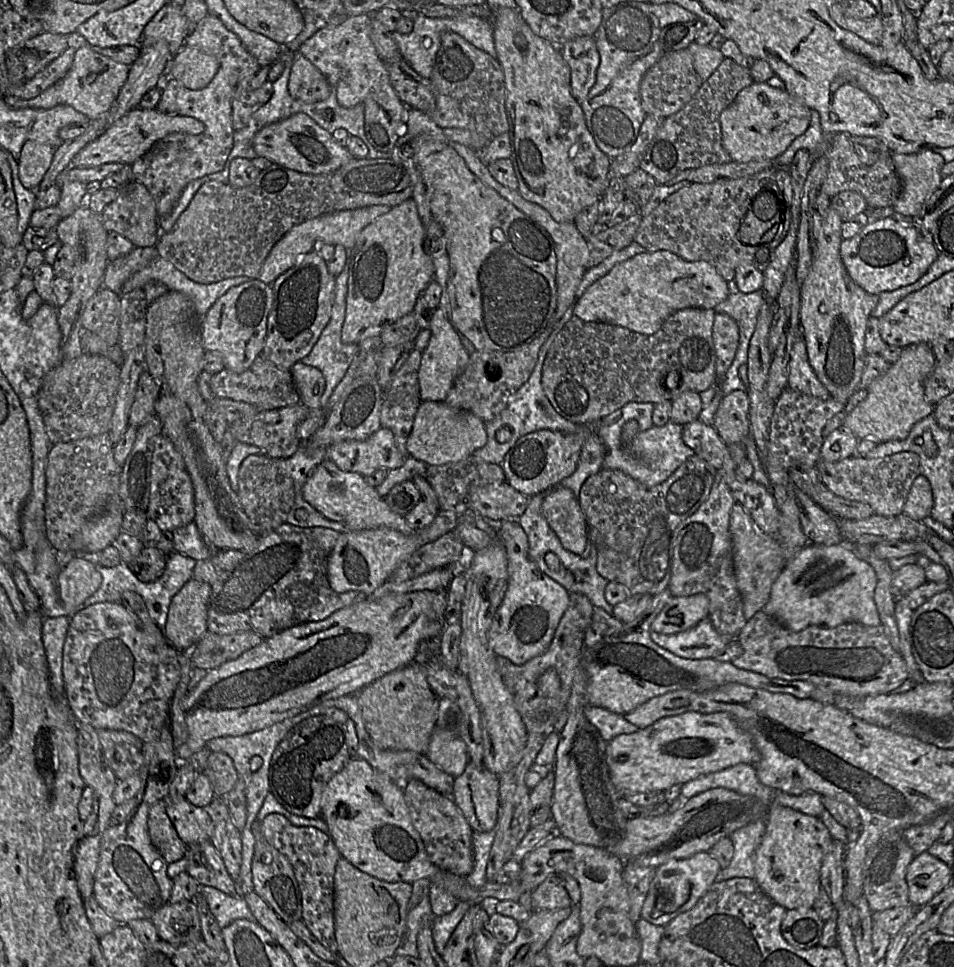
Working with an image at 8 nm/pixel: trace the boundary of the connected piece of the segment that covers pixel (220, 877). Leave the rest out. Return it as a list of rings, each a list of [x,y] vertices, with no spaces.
[[[210,840],[189,845],[184,858],[187,860],[186,872],[200,885],[214,887],[227,895],[241,896]]]

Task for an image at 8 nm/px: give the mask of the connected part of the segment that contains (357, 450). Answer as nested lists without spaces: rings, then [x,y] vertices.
[[[385,427],[365,440],[343,441],[326,447],[326,458],[341,470],[362,476],[379,469],[398,469],[405,460],[396,447],[393,433]]]

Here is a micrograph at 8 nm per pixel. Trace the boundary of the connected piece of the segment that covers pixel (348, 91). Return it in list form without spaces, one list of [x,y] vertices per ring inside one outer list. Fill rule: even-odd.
[[[348,15],[339,25],[319,29],[304,41],[298,52],[307,58],[335,86],[339,105],[351,108],[363,104],[365,134],[381,153],[392,154],[398,138],[407,133],[407,107],[392,87],[385,63],[370,38],[370,15]]]

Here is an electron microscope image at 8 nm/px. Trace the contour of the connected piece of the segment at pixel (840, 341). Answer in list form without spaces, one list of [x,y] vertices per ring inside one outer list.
[[[823,192],[818,194],[815,199],[816,209],[821,213],[823,221],[820,224],[817,239],[813,243],[812,264],[801,286],[800,323],[809,363],[815,374],[827,389],[831,398],[847,403],[848,399],[858,389],[865,367],[865,331],[868,318],[879,301],[879,295],[866,292],[849,276],[840,256],[840,245],[843,240],[841,234],[843,220],[830,206],[830,201],[831,197]]]

